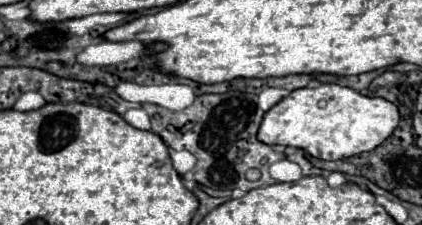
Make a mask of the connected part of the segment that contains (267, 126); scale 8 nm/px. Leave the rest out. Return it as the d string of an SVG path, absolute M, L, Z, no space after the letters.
M321 85L317 89L295 89L271 107L259 127L257 139L267 145L289 145L303 149L311 157L335 161L379 147L399 125L399 111L381 97L365 97L341 85Z

